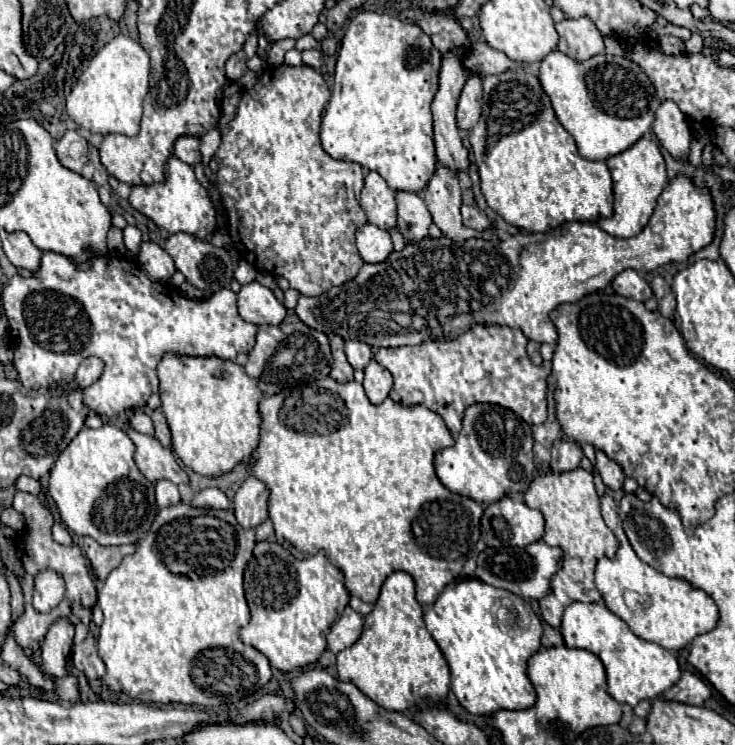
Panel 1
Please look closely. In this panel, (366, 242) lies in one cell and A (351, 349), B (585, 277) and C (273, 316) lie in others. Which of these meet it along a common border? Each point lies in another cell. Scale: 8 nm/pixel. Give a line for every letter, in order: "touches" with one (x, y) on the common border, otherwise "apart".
A: apart
B: touches (378, 261)
C: apart

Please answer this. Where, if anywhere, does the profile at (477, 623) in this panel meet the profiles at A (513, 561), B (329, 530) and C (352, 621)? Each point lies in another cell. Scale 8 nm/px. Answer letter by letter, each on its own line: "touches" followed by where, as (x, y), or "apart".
A: touches (502, 588)
B: touches (441, 592)
C: apart

